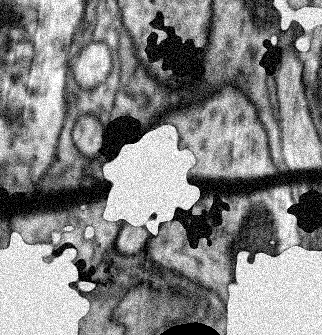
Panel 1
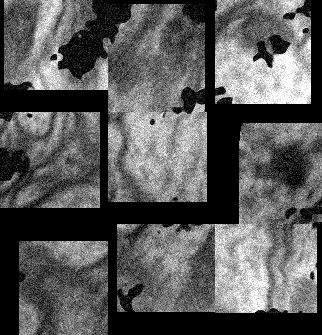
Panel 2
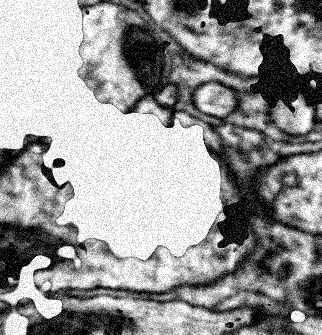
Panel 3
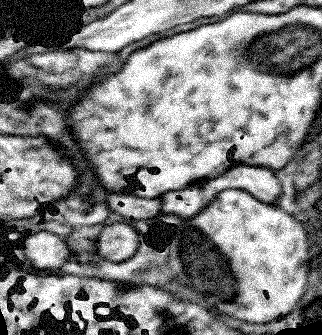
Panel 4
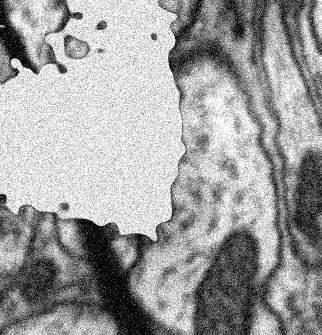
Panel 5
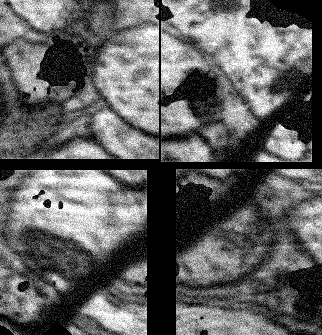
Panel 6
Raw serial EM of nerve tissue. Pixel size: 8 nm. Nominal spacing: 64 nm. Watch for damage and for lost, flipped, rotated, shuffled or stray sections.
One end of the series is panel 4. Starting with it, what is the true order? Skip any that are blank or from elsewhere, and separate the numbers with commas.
4, 3, 1, 5, 2, 6

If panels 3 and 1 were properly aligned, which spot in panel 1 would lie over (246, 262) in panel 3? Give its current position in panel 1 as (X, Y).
(244, 98)

